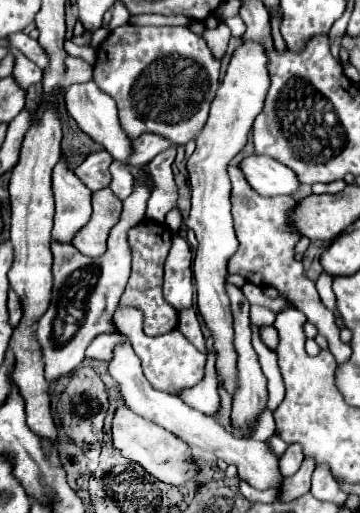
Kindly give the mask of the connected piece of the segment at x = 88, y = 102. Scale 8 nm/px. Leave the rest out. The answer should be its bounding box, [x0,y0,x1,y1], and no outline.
[65,81,153,191]

